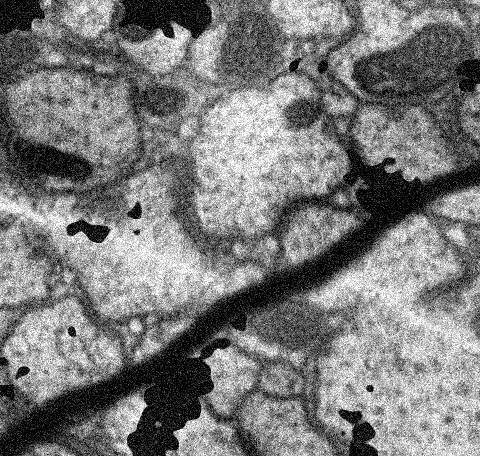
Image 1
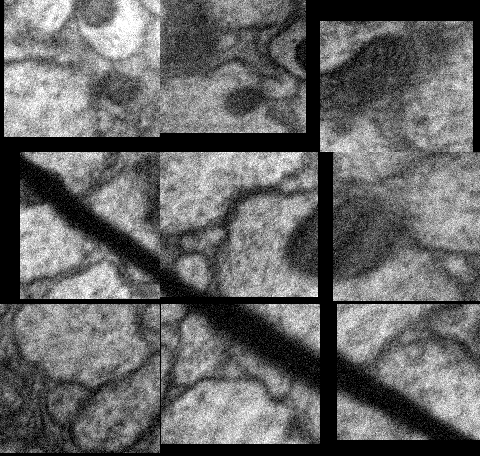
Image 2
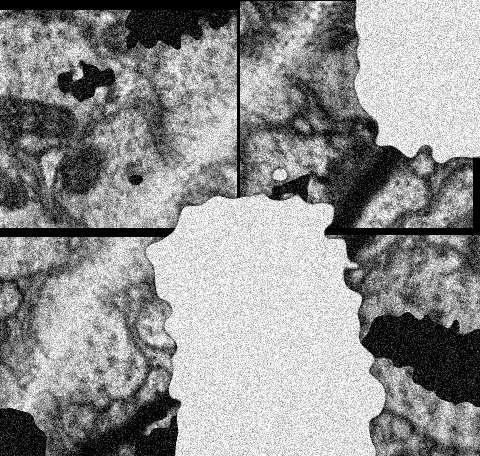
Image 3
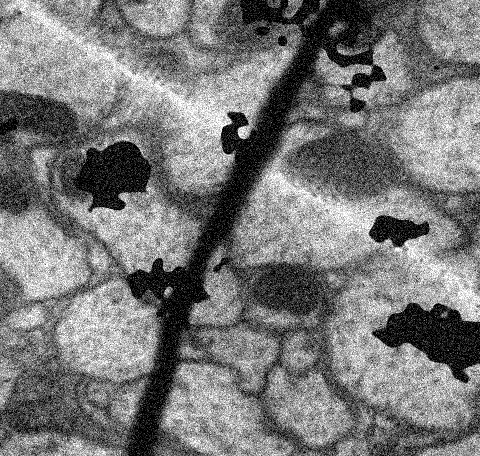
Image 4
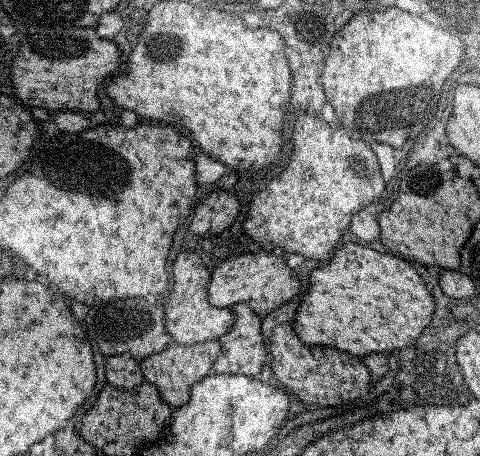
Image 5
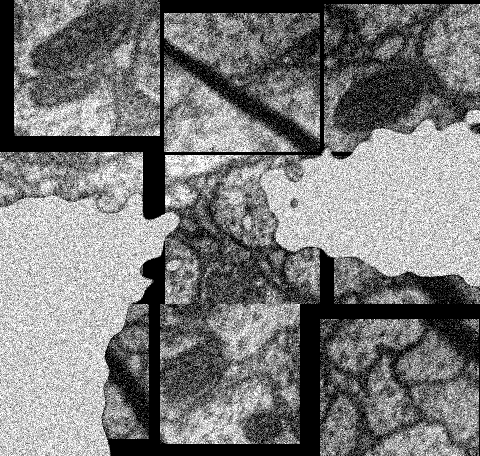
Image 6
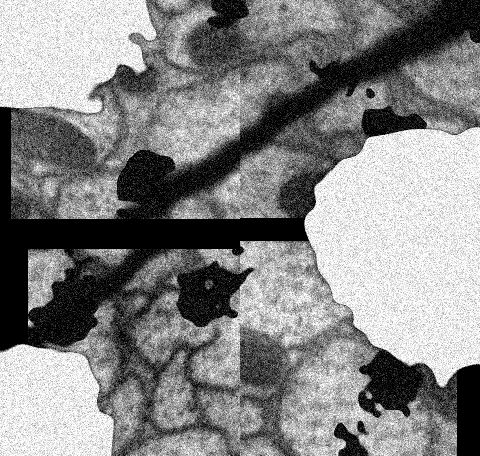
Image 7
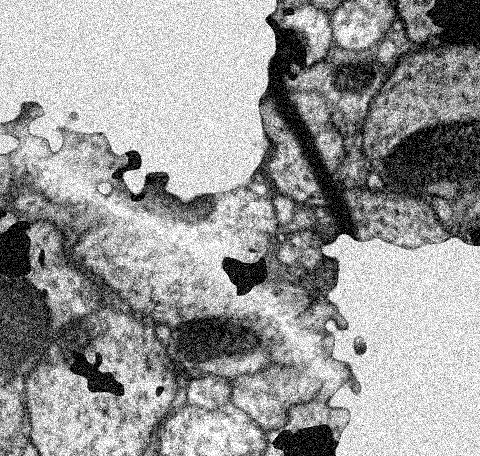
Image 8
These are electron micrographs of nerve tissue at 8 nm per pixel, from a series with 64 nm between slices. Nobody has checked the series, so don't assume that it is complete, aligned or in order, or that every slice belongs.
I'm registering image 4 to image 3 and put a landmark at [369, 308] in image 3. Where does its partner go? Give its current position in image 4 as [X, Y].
[357, 312]

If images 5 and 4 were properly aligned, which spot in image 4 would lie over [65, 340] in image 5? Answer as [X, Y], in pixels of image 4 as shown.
[350, 313]

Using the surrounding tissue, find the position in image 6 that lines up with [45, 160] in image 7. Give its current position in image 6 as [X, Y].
[37, 166]

